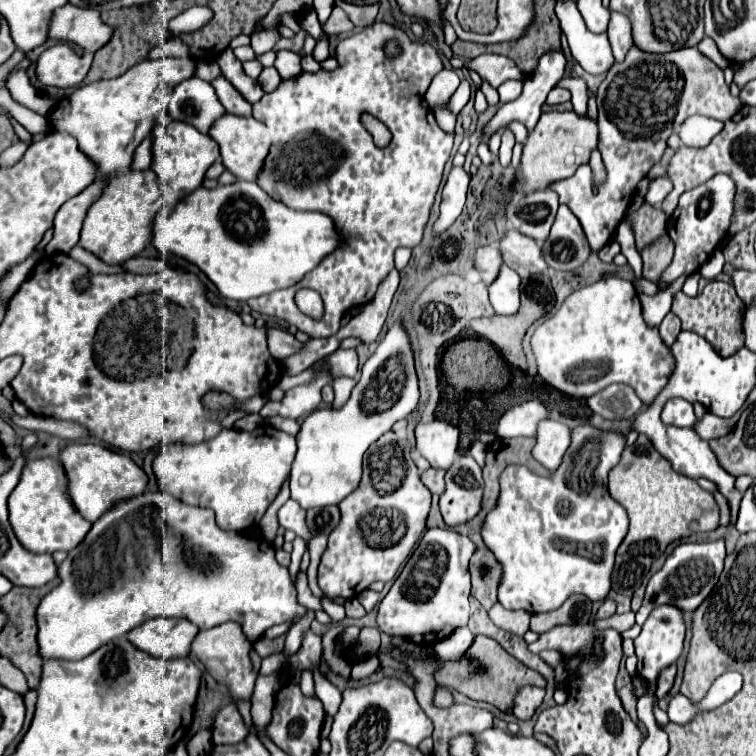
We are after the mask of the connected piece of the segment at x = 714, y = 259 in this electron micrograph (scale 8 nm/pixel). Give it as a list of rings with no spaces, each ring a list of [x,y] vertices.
[[[715,250],[713,252],[713,256],[699,268],[699,274],[705,278],[709,278],[709,280],[713,280],[713,278],[717,278],[721,272],[723,272],[723,266],[725,266],[725,260],[723,260],[723,256],[721,256],[721,250]]]

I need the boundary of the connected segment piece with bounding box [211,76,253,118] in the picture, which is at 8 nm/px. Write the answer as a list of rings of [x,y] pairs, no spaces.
[[[221,76],[221,78],[217,78],[215,82],[211,82],[213,84],[213,88],[215,88],[215,92],[217,92],[217,96],[219,96],[219,100],[221,100],[221,104],[225,106],[225,110],[229,112],[229,114],[235,114],[235,116],[243,116],[243,118],[249,118],[251,116],[251,104],[247,102],[247,100],[243,100],[243,96]]]

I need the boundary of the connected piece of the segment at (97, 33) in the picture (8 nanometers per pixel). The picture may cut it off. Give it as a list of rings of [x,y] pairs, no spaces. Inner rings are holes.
[[[65,4],[53,14],[49,26],[49,38],[75,42],[81,48],[85,48],[87,56],[91,56],[105,42],[109,42],[111,28],[101,22],[97,10]]]

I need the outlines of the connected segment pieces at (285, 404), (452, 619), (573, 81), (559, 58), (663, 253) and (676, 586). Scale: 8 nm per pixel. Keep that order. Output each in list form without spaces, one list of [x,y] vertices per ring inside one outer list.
[[[321,374],[321,376],[317,376],[317,382],[313,382],[311,386],[305,384],[305,386],[291,388],[285,392],[283,400],[267,402],[261,408],[259,416],[261,418],[283,416],[283,418],[293,418],[293,420],[307,416],[311,410],[317,410],[317,406],[321,404],[321,388],[325,384],[331,384],[331,380],[327,374]]]
[[[429,528],[397,576],[393,588],[379,604],[379,630],[389,636],[401,636],[415,644],[431,646],[465,626],[469,620],[469,560],[473,552],[475,544],[471,544],[467,536],[453,530]]]
[[[565,76],[557,86],[571,90],[571,104],[579,116],[587,114],[587,84],[577,76]]]
[[[547,52],[547,54],[539,60],[537,70],[535,70],[531,76],[525,78],[525,86],[523,86],[521,96],[519,96],[517,100],[513,100],[513,102],[503,104],[503,106],[497,110],[497,114],[491,118],[491,122],[483,128],[483,140],[489,140],[497,130],[507,128],[511,122],[521,122],[521,124],[525,124],[525,128],[531,132],[531,130],[535,128],[539,116],[541,116],[541,104],[547,100],[547,94],[549,94],[551,88],[563,78],[563,74],[565,74],[565,56],[563,56],[563,52]]]
[[[669,236],[659,238],[641,252],[641,258],[643,258],[643,278],[655,282],[661,288],[667,288],[667,282],[661,282],[661,274],[665,272],[665,268],[671,264],[673,258],[671,238]]]
[[[723,540],[707,544],[679,544],[671,552],[669,562],[663,564],[663,572],[659,572],[659,578],[649,580],[649,594],[645,594],[643,606],[639,610],[639,624],[643,624],[651,614],[651,610],[661,604],[673,604],[685,612],[693,612],[695,608],[699,608],[699,604],[703,604],[703,600],[711,594],[711,590],[719,582],[723,562],[725,562]]]

